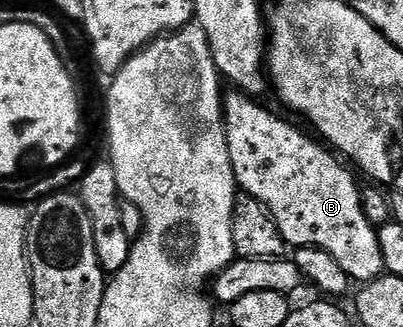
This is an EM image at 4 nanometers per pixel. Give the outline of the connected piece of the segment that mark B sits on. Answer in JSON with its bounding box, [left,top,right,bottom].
[222,92,386,284]

